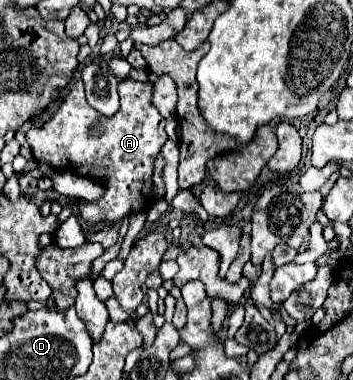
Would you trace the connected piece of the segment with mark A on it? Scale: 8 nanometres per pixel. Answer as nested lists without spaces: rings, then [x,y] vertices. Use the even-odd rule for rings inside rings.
[[[123,79],[119,83],[121,107],[117,115],[105,119],[89,107],[83,83],[77,81],[63,97],[51,119],[27,131],[27,141],[35,161],[49,163],[55,171],[71,171],[79,177],[89,177],[103,183],[105,193],[97,201],[75,203],[79,207],[79,217],[89,225],[97,225],[101,221],[115,225],[127,215],[149,211],[149,207],[155,203],[153,161],[159,149],[165,145],[167,133],[165,119],[151,105],[151,91],[153,83]],[[93,127],[99,127],[101,135],[91,135]]]

